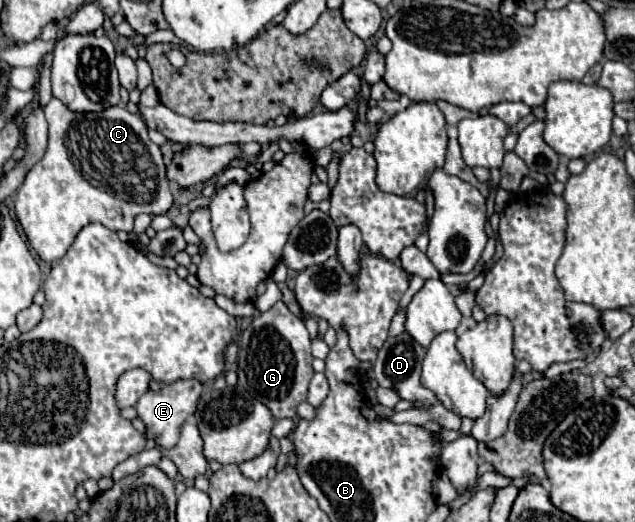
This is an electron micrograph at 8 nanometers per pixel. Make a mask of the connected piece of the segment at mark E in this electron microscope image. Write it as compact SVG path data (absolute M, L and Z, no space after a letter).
M185 379L185 381L175 381L171 385L165 385L159 391L149 389L139 399L139 403L137 403L139 419L143 419L143 423L147 425L149 435L159 437L159 445L163 445L165 449L175 447L175 443L179 441L179 427L183 427L187 417L195 413L201 391L203 391L203 383L199 383L197 379Z

